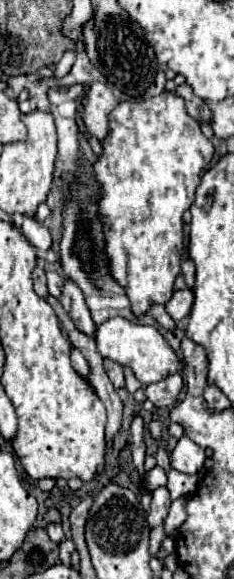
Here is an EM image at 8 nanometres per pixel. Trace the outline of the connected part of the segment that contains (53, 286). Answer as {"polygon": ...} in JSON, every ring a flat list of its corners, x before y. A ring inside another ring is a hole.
{"polygon":[[46,272,47,287,50,295,59,298,63,288,63,277,57,272]]}

